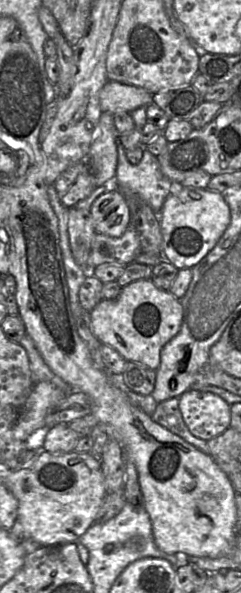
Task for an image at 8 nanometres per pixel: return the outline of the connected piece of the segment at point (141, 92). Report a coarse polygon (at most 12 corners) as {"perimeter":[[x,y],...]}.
{"perimeter":[[108,81],[101,111],[130,113],[150,104],[143,88]]}

